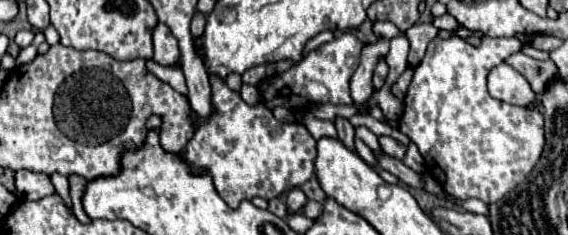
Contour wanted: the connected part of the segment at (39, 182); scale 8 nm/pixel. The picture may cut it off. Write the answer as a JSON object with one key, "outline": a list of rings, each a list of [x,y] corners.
{"outline":[[[16,171],[16,195],[20,199],[42,199],[54,193],[54,185],[48,175],[32,173],[32,171]]]}

